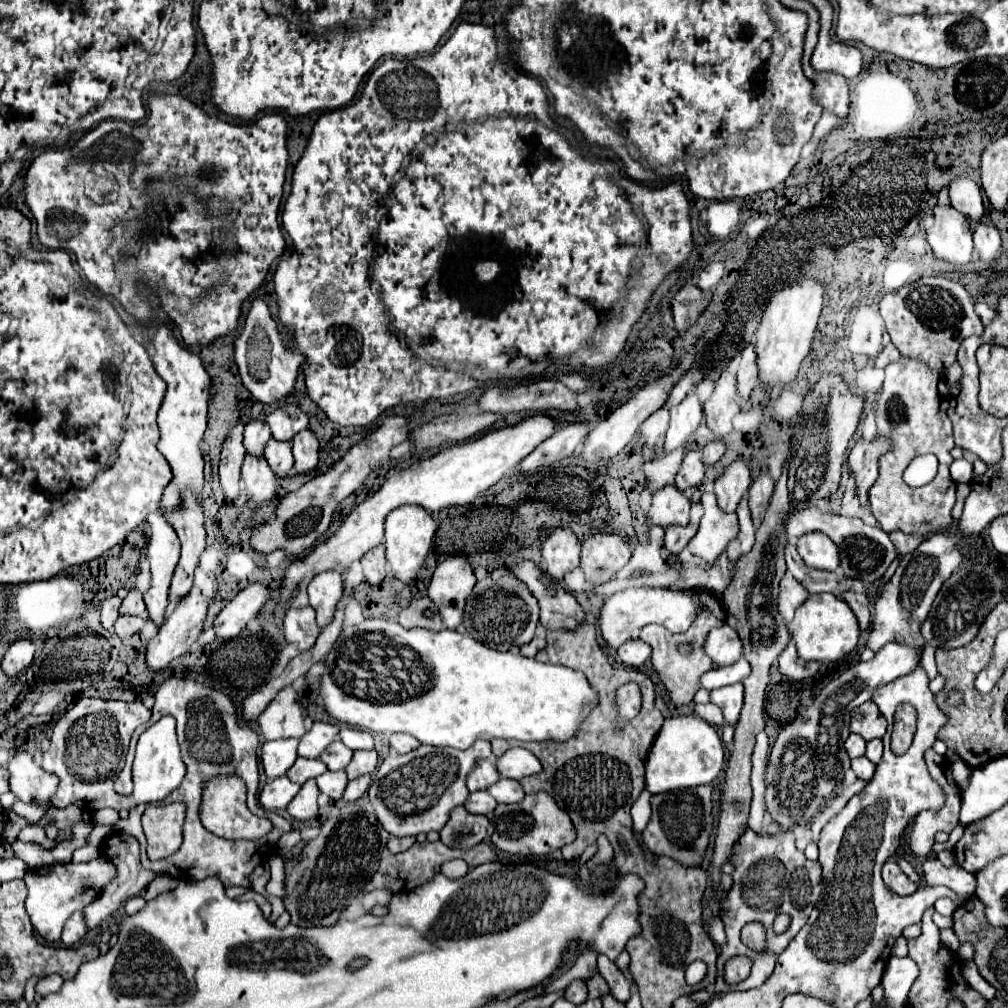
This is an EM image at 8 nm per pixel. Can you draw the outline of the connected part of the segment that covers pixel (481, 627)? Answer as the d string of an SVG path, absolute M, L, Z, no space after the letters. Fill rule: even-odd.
M496 569L480 579L466 601L464 627L480 643L490 649L512 651L532 641L538 625L538 601L530 589L518 581L508 569Z

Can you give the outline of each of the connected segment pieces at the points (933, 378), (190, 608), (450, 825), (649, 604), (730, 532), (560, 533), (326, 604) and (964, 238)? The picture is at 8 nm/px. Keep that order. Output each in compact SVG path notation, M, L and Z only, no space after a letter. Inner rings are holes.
M902 357L894 365L886 369L886 383L894 389L888 393L880 393L878 409L876 409L876 435L892 441L892 449L880 457L880 475L876 483L870 487L870 507L876 521L884 531L900 529L910 535L928 537L932 533L946 531L952 525L952 507L956 483L950 477L950 463L954 461L950 451L954 447L952 423L946 415L948 409L948 387L942 387L944 379L932 373L922 361ZM934 453L938 457L938 475L924 487L912 489L904 483L902 473L910 465L910 461L918 455Z
M192 587L192 591L188 593L188 597L184 597L176 609L170 613L170 617L166 619L166 623L160 627L158 635L154 639L150 639L150 643L146 645L146 667L150 671L164 671L172 659L176 657L182 657L184 653L190 651L192 643L198 639L202 627L204 627L204 617L206 617L206 611L208 611L208 601L202 597L200 589Z
M456 807L440 831L440 841L448 847L470 849L486 837L488 823L490 821L484 815L472 815L464 807Z
M660 587L626 589L626 591L620 591L620 593L614 593L612 597L608 597L608 601L602 607L598 625L602 629L606 643L614 649L618 649L622 643L626 643L630 639L638 639L638 631L650 623L662 625L672 633L684 633L696 619L696 613L700 613L700 609L706 609L706 605L700 599L696 599L704 591L708 591L708 589L704 589L704 587L696 587L696 589L660 589Z
M714 493L702 495L704 515L698 527L698 533L688 543L688 551L698 555L706 565L712 565L728 547L730 541L736 539L738 521L734 513L720 511Z
M556 527L552 529L550 537L546 539L542 547L542 557L546 563L546 573L560 581L568 571L578 567L580 563L580 549L578 539L568 527Z
M338 571L320 573L308 583L310 605L316 611L316 623L320 629L332 621L336 605L340 603L342 595L344 595L344 585L342 585L342 575Z
M934 207L934 227L928 231L928 243L934 255L950 265L966 267L972 259L970 223L954 207Z

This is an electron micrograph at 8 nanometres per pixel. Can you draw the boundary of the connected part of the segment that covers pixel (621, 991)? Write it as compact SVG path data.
M598 955L598 971L606 979L606 983L610 985L610 993L618 1001L626 1003L632 995L632 981L614 965L614 961L610 961L604 955Z

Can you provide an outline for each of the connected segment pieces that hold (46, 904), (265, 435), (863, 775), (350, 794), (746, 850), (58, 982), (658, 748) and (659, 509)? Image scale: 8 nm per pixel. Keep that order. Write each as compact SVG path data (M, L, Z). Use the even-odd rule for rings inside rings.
M98 857L98 859L88 861L88 863L64 863L64 865L28 871L24 877L24 881L28 885L26 913L28 913L34 929L46 941L58 941L66 919L76 909L84 909L88 903L98 899L104 885L108 885L114 879L114 875L116 875L116 867L106 857ZM88 879L94 879L94 897L92 897L92 891L88 891L92 887L92 883Z
M250 421L244 429L244 447L250 455L262 457L264 455L264 445L270 441L270 429L262 421Z
M866 757L852 759L852 771L856 773L856 777L858 777L858 779L870 781L870 779L872 779L872 775L874 775L874 769L876 769L876 765L872 765Z
M358 777L356 781L350 781L344 791L344 801L356 801L360 799L370 787L370 777Z
M748 829L734 847L732 863L736 867L736 871L732 875L734 885L728 891L728 897L724 899L724 909L722 909L722 921L726 927L728 943L722 947L722 953L718 957L716 993L724 993L728 989L744 991L744 989L760 987L772 975L776 955L796 937L796 933L804 927L804 921L808 921L810 911L818 903L818 897L822 891L822 865L818 861L806 859L806 855L796 849L794 833L790 829L784 831L782 835L774 835L774 837L756 835L754 831ZM792 879L796 879L796 883L788 883ZM780 913L788 913L792 917L792 925L786 933L776 935L772 931L772 923L774 923L776 915L780 915ZM750 921L760 921L766 927L766 933L768 933L768 951L766 953L750 951L740 941L740 929L742 929L742 925L746 925ZM736 955L750 957L754 971L750 971L750 975L744 981L740 981L736 985L728 985L724 979L724 963Z
M48 975L48 977L44 977L44 979L36 985L36 993L40 993L42 997L46 997L48 993L60 991L62 983L64 983L64 979L62 979L60 975Z
M694 715L666 719L646 759L646 789L652 795L712 783L724 767L724 747L712 725Z
M662 487L652 495L652 505L646 513L648 525L658 525L662 529L670 525L688 525L690 515L690 501L686 493L672 487Z

